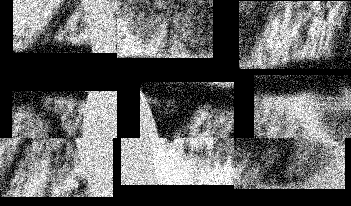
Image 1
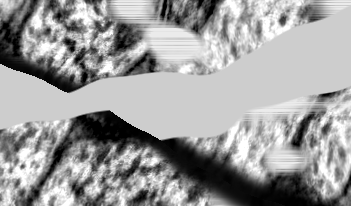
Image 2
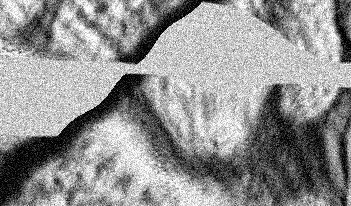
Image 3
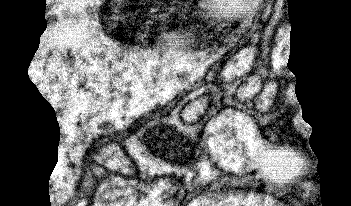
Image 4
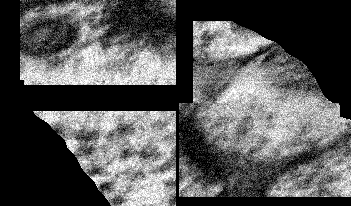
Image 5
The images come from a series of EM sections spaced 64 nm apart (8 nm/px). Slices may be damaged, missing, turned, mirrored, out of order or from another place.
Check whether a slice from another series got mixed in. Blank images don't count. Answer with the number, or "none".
4

